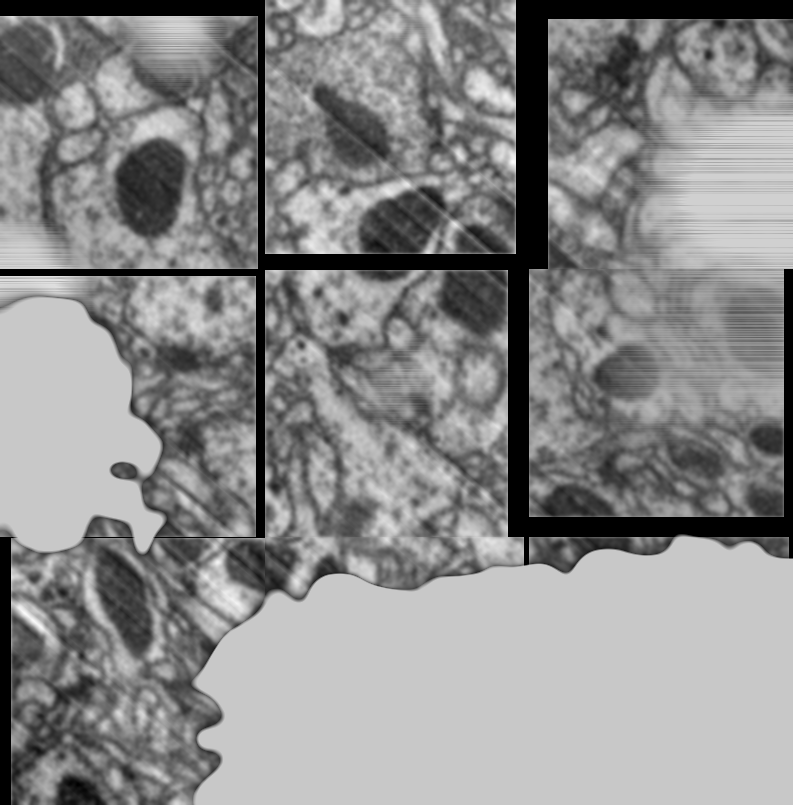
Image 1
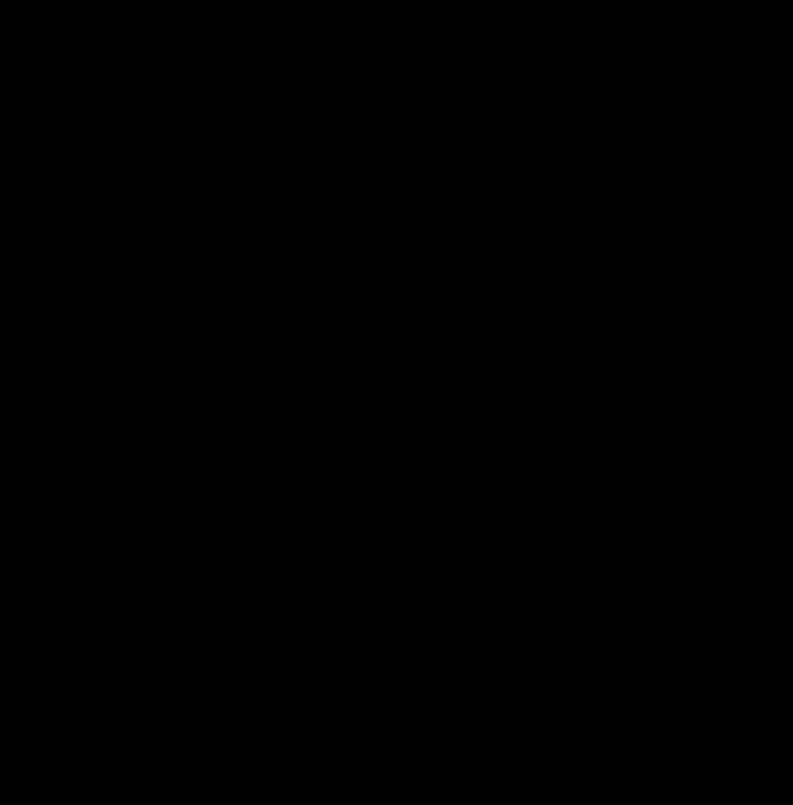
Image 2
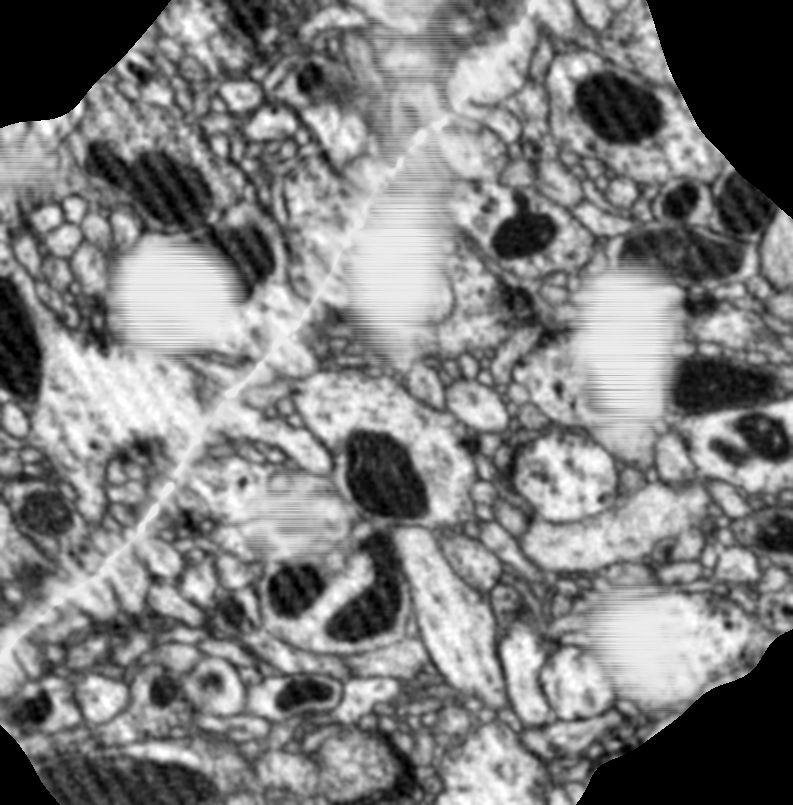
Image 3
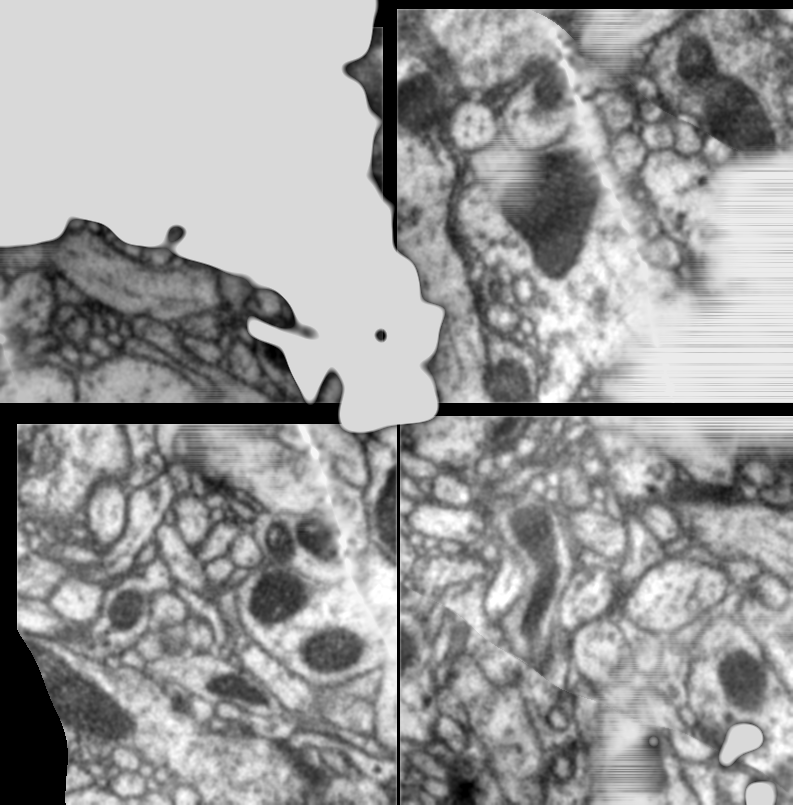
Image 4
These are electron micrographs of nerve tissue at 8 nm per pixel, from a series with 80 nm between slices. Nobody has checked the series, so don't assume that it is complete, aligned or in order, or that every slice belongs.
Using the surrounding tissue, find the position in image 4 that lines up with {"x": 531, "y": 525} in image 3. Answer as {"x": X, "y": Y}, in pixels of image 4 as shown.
{"x": 90, "y": 239}

